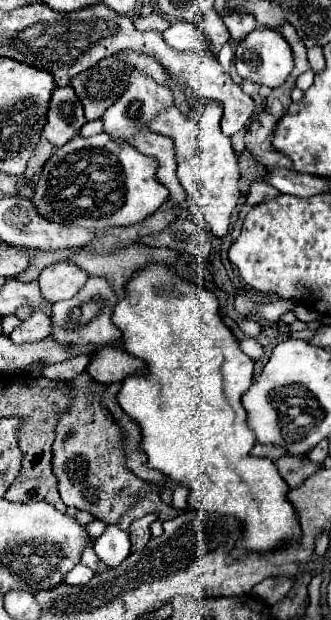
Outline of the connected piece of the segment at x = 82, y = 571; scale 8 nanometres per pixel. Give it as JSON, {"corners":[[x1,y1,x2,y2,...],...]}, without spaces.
{"corners":[[77,564,77,566,65,576,65,582,67,582,67,584,73,584,73,586,81,586,81,584,87,584,91,578,93,578,93,572,91,572,87,566]]}

